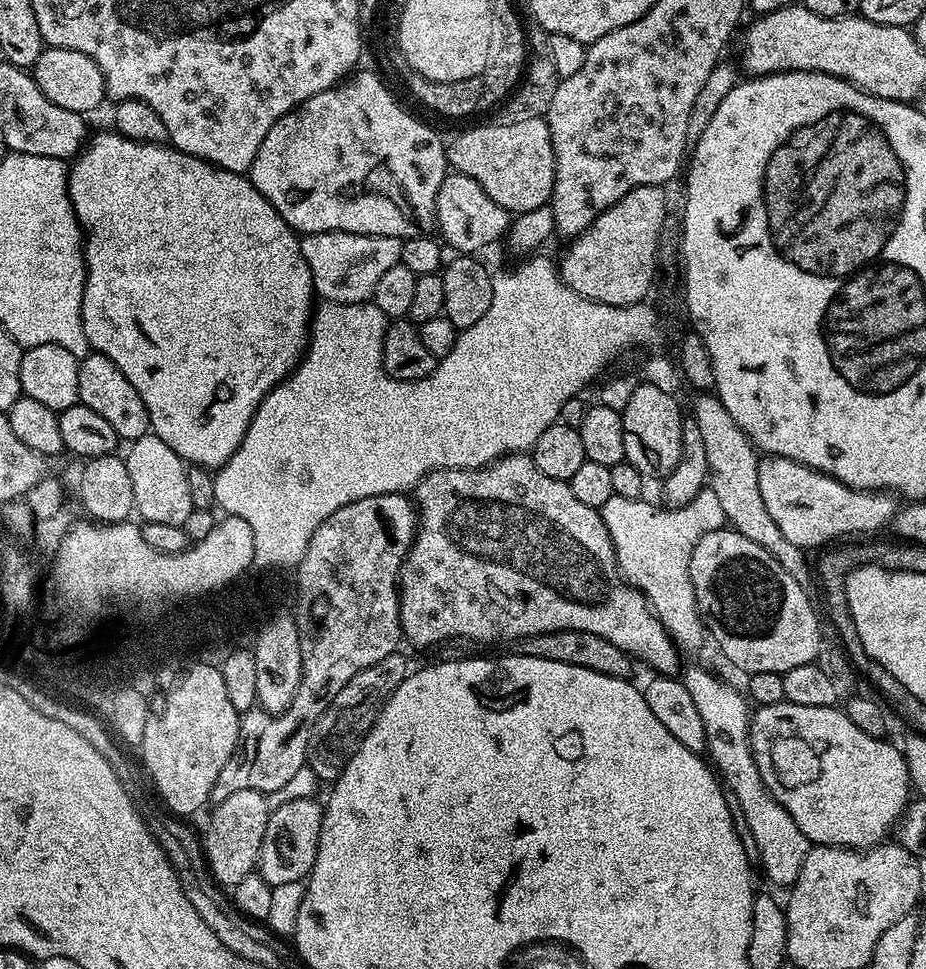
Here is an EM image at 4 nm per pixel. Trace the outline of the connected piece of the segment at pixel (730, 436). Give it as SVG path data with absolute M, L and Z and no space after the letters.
M700 394L692 404L690 418L702 433L702 443L706 446L708 463L708 486L714 490L721 503L725 521L750 541L762 546L776 558L784 570L800 585L807 587L814 574L806 560L807 553L792 542L787 541L778 524L774 522L763 505L761 491L758 490L758 452L744 431L730 418L730 410L722 406L715 394Z

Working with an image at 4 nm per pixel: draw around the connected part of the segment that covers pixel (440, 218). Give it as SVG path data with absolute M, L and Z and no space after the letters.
M454 171L445 176L436 199L436 228L449 249L456 248L452 250L460 254L480 254L487 244L507 233L509 223L510 213L498 206L498 202L494 202L478 182L474 182L474 178Z

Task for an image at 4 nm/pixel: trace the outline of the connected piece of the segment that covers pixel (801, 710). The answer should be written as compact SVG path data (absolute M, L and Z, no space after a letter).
M787 702L774 706L759 706L751 713L748 721L748 740L752 743L752 757L758 766L758 774L762 776L766 790L787 810L790 818L794 818L794 822L798 822L798 830L802 830L802 834L806 834L806 838L813 845L857 850L875 848L887 837L884 836L887 832L889 835L895 829L896 820L904 813L904 809L910 803L907 762L904 761L902 754L898 752L889 739L871 736L865 734L862 730L858 730L858 726L854 726L854 722L850 722L850 718L846 718L846 714L839 707L798 706Z

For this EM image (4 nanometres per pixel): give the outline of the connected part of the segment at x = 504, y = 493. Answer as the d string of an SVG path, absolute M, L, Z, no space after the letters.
M512 452L509 456L499 456L491 464L483 468L439 468L437 472L426 474L414 489L414 504L418 509L418 527L416 539L408 549L403 565L398 573L402 587L398 592L398 607L400 609L400 630L405 641L408 640L416 648L428 648L431 644L440 644L443 640L473 640L476 644L496 644L499 640L513 642L526 635L540 635L552 631L580 630L589 631L606 641L612 642L618 650L632 658L649 664L653 673L661 676L676 676L681 671L681 649L653 612L643 592L625 582L616 567L616 552L612 548L604 519L597 509L578 502L574 498L574 490L567 480L549 478L538 470L531 455L523 452Z

